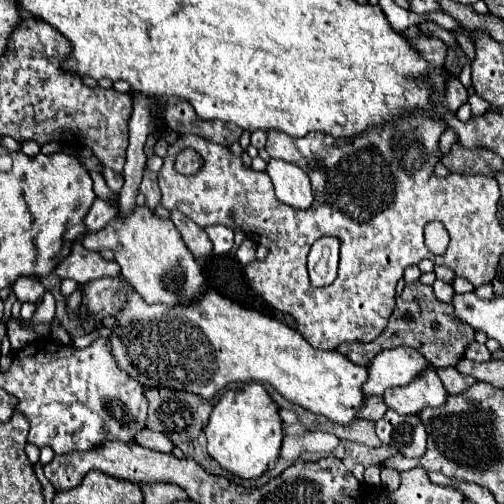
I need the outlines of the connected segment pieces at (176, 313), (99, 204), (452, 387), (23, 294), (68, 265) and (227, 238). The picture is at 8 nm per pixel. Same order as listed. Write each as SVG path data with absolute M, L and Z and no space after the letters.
M208 288L208 292L202 292L202 296L194 304L178 304L172 308L146 304L136 290L128 290L128 302L120 308L120 312L116 312L114 318L116 326L112 328L112 334L108 338L112 346L112 356L128 376L132 376L146 388L184 390L210 400L230 382L268 382L288 402L314 414L322 414L336 424L352 422L364 400L364 394L360 390L364 380L368 378L364 366L352 364L336 350L312 348L306 340L302 340L296 330L262 312L242 308L236 302L220 296L212 288Z
M96 198L96 200L92 202L92 208L88 210L88 214L84 216L84 224L86 224L88 232L98 232L98 230L104 228L104 224L108 224L108 220L112 220L116 214L118 214L118 210L116 210L112 204Z
M446 366L446 368L438 368L436 370L438 378L442 380L444 388L448 394L460 394L464 390L468 390L468 386L472 386L476 380L472 376L464 376L460 374L454 366Z
M20 276L14 284L12 284L12 292L16 294L16 298L20 302L34 302L38 304L44 296L44 286L40 284L40 280L36 276Z
M74 242L70 254L56 266L54 272L60 278L72 278L78 284L86 284L96 278L118 276L120 266L116 262L106 262L98 252L86 250L80 242Z
M208 226L208 228L204 228L204 232L208 234L216 254L226 254L234 248L234 232L230 228L226 228L226 226Z

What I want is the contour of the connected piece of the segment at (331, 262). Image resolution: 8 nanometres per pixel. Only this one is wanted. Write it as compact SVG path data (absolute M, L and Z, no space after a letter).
M320 238L314 242L308 256L310 280L314 286L328 286L330 280L336 278L338 248L340 244L336 238Z

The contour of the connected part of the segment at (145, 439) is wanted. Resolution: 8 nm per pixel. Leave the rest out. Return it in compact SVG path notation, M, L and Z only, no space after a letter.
M140 430L134 440L144 446L144 448L150 448L150 450L156 450L156 452L170 452L174 448L174 444L168 440L168 436L164 436L162 432L152 432L152 430Z

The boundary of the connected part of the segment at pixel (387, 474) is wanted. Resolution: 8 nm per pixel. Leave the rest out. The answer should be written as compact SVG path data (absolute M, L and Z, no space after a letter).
M382 468L380 472L382 476L382 486L388 490L388 492L394 492L398 486L400 486L400 474L392 468Z

